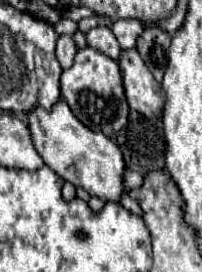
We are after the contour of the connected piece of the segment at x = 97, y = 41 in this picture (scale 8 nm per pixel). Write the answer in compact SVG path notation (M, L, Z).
M98 25L92 31L88 31L86 39L88 39L88 45L92 49L96 49L96 51L112 57L112 59L118 59L120 53L122 53L122 49L120 49L120 45L118 45L112 29L106 27L106 25Z

